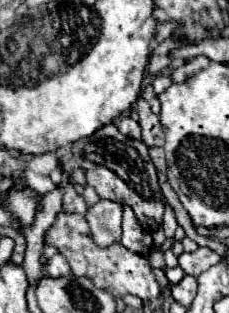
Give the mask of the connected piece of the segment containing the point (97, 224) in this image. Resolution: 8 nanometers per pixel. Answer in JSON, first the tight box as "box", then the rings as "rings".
{"box":[85,200,121,248],"rings":[[[99,200],[85,212],[91,236],[99,248],[121,242],[121,204],[111,200]]]}

